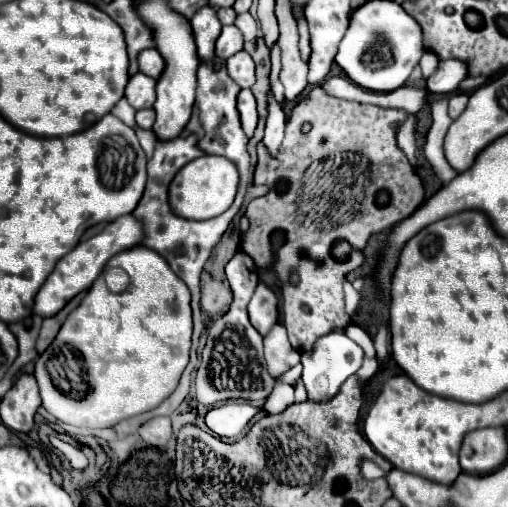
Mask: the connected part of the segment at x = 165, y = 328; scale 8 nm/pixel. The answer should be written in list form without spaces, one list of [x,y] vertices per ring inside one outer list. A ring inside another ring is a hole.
[[[136,246],[116,254],[108,266],[118,266],[130,276],[128,288],[122,294],[112,294],[106,284],[94,282],[34,366],[42,406],[60,422],[80,428],[112,428],[126,418],[160,406],[160,402],[176,390],[188,364],[192,344],[188,286],[168,268],[162,256],[156,256],[156,252],[146,246]],[[60,344],[80,352],[88,382],[92,384],[92,396],[72,400],[72,396],[64,396],[64,392],[48,380],[46,362]]]

